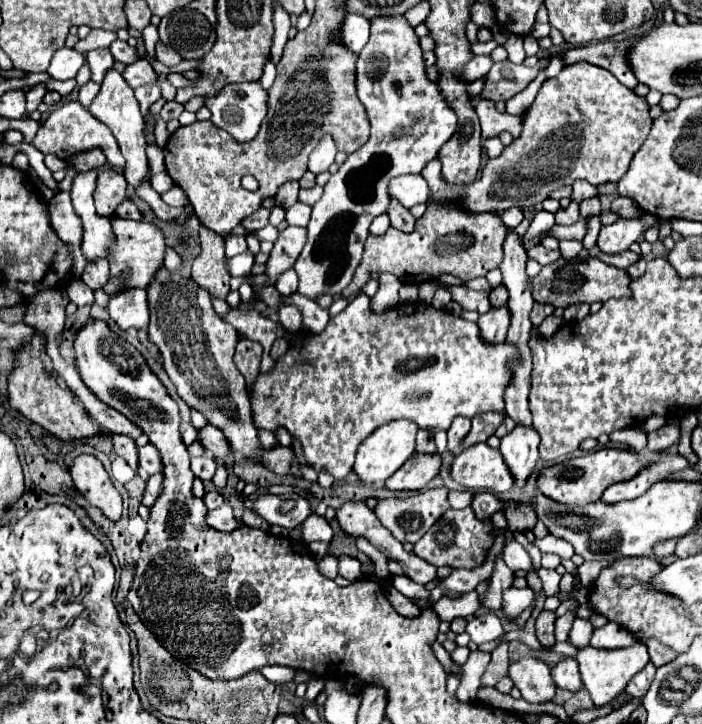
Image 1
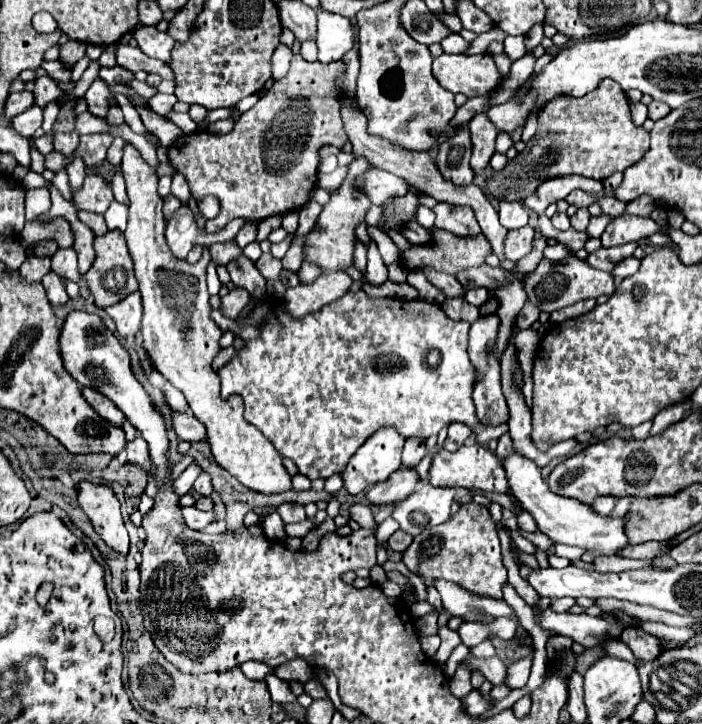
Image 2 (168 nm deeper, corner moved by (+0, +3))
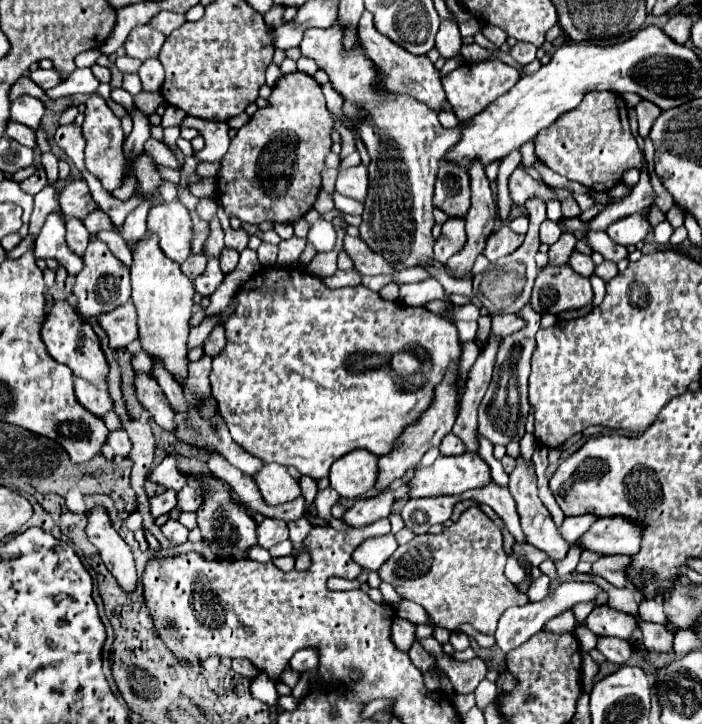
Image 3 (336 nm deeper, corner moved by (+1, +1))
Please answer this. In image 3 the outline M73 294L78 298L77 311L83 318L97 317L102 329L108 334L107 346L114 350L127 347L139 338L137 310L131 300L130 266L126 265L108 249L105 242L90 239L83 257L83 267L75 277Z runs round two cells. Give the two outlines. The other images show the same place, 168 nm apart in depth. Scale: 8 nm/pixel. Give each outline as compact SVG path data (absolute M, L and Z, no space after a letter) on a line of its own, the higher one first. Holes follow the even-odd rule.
M90 239L83 257L83 267L75 278L73 294L78 298L77 311L85 319L99 317L131 300L130 266L120 262L101 240Z
M133 300L125 302L110 312L101 314L97 320L108 334L107 346L114 350L125 348L130 342L139 338L137 310Z

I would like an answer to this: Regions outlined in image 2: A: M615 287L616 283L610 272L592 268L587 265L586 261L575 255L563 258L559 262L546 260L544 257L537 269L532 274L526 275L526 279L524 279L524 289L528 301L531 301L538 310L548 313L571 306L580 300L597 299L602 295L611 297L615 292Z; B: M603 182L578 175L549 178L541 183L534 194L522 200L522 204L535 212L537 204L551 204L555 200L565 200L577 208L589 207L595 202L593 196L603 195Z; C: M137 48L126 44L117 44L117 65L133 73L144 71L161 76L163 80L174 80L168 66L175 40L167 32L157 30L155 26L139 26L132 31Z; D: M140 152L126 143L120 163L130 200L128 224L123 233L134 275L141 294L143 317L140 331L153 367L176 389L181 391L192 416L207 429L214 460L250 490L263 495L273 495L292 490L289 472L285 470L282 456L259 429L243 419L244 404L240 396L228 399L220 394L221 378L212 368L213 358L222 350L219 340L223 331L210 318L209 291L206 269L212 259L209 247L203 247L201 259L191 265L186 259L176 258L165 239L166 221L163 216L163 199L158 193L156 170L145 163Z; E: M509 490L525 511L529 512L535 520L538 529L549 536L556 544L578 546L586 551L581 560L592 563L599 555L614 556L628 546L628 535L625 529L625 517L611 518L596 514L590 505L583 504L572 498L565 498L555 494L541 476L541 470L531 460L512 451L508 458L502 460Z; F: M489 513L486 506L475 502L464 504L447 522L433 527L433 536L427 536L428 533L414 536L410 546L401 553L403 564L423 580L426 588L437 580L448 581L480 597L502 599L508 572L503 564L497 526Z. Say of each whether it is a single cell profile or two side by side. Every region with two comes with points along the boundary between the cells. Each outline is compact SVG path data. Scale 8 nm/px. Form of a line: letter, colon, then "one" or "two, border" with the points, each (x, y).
A: one
B: two, border (594, 195), (582, 189), (574, 189), (563, 198)
C: two, border (137, 47), (150, 57), (161, 59), (167, 63)
D: one
E: one
F: one

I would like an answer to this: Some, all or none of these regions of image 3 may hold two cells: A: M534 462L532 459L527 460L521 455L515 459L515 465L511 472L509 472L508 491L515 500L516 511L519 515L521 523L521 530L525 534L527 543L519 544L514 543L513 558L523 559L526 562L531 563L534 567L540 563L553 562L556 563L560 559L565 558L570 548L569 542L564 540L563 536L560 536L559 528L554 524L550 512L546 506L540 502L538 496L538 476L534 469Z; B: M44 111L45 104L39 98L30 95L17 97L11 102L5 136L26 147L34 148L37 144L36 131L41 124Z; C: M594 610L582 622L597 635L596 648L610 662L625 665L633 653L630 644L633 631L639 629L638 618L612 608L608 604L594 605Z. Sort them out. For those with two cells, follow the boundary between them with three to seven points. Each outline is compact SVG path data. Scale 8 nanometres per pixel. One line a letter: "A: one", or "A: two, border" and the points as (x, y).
A: two, border (526, 543), (541, 549), (549, 557), (550, 561)
B: two, border (9, 121), (26, 123), (35, 131)
C: two, border (597, 636), (616, 636), (629, 641)

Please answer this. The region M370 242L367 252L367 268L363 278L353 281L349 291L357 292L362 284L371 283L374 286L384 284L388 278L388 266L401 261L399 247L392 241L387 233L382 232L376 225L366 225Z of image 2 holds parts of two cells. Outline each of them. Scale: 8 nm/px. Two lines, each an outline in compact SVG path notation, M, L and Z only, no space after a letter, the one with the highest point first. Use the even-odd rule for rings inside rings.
M368 224L366 225L366 230L370 236L370 240L376 243L385 265L390 266L392 263L401 261L399 247L387 233L382 232L376 225Z
M373 240L368 244L367 268L363 278L359 281L353 281L349 291L357 292L362 289L362 284L371 283L374 286L384 284L388 278L388 266L385 265L377 245Z

